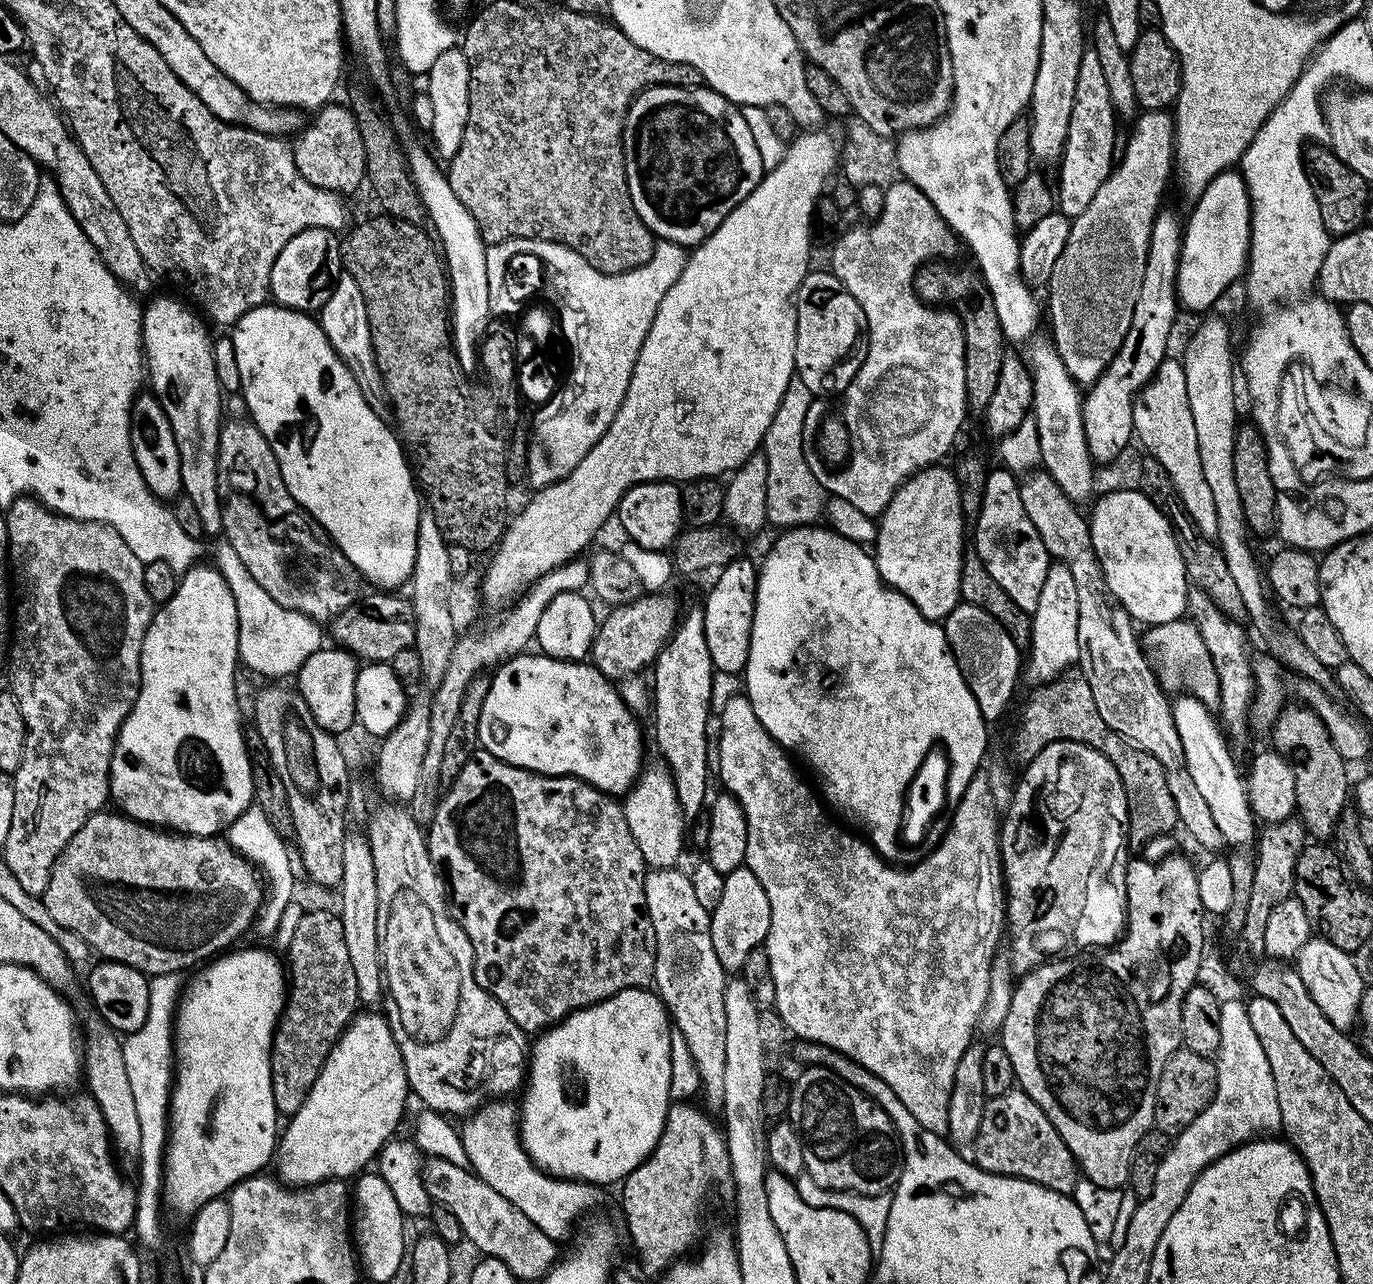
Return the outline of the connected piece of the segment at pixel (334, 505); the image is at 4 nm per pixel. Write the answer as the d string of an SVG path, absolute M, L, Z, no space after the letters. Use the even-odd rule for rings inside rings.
M265 302L259 304L254 310L242 314L242 318L231 329L230 337L233 340L234 354L241 375L239 391L242 395L244 394L244 404L248 407L249 412L247 415L250 417L251 423L255 424L257 430L266 438L266 442L270 442L270 450L274 450L276 461L280 463L282 478L286 482L290 494L317 525L324 524L325 530L332 532L332 536L330 535L331 543L347 557L348 561L356 567L357 573L367 583L369 580L370 583L376 584L372 586L380 590L400 590L403 584L405 587L411 581L412 571L414 570L414 554L418 542L422 496L418 491L418 484L414 479L409 457L408 460L404 457L405 449L402 447L397 433L391 427L388 429L384 425L386 423L385 417L380 416L370 407L368 397L362 394L354 374L341 362L340 355L334 350L334 346L330 346L319 319L313 318L306 312L295 312L292 308L283 308L281 304L275 302Z

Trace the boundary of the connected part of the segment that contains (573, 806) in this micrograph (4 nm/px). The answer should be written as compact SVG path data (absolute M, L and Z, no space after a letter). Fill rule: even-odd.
M477 750L462 766L458 778L447 785L445 794L437 803L432 819L426 828L430 862L440 873L442 887L446 893L448 912L452 920L464 928L474 950L476 980L514 1018L514 1022L525 1034L539 1034L552 1027L579 1008L589 1008L603 1000L609 1000L627 988L642 988L653 983L656 975L656 939L648 917L644 877L646 865L634 834L626 822L624 805L617 797L600 792L594 786L573 776L544 776L513 764L499 760L494 754Z

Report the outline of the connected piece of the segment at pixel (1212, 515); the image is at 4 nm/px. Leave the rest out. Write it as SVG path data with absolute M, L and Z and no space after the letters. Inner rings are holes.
M1165 358L1158 366L1152 380L1140 389L1138 403L1132 407L1132 426L1137 441L1144 443L1144 452L1160 463L1170 478L1180 499L1180 507L1192 519L1197 533L1209 538L1218 530L1218 514L1214 510L1214 497L1206 478L1202 478L1202 458L1198 458L1198 433L1194 430L1194 414L1190 414L1190 398L1186 398L1186 370L1179 359Z

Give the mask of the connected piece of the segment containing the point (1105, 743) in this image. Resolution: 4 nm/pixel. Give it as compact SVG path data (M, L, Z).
M1069 670L1061 674L1061 676L1056 676L1053 680L1048 681L1047 684L1037 684L1031 689L1032 693L1028 696L1028 701L1024 704L1024 709L1020 712L1020 721L1016 724L1016 733L1012 736L1012 760L1011 763L1017 766L1023 766L1031 762L1036 755L1042 750L1046 750L1046 746L1050 746L1054 742L1059 740L1069 740L1070 742L1078 742L1079 744L1085 744L1090 746L1094 750L1098 750L1107 758L1107 760L1112 763L1114 770L1118 770L1118 778L1122 778L1122 786L1126 790L1126 798L1128 799L1128 843L1133 849L1140 848L1143 849L1150 841L1159 836L1167 836L1173 830L1172 827L1177 827L1178 824L1178 810L1174 810L1174 798L1170 798L1170 789L1166 786L1166 772L1162 770L1162 762L1158 762L1158 758L1154 758L1154 754L1146 754L1146 750L1141 748L1135 748L1133 744L1128 743L1128 741L1123 740L1119 734L1114 730L1110 730L1110 726L1106 726L1106 722L1102 722L1102 714L1098 714L1098 706L1094 706L1094 694L1090 694L1090 686L1086 682L1083 671L1080 670Z

